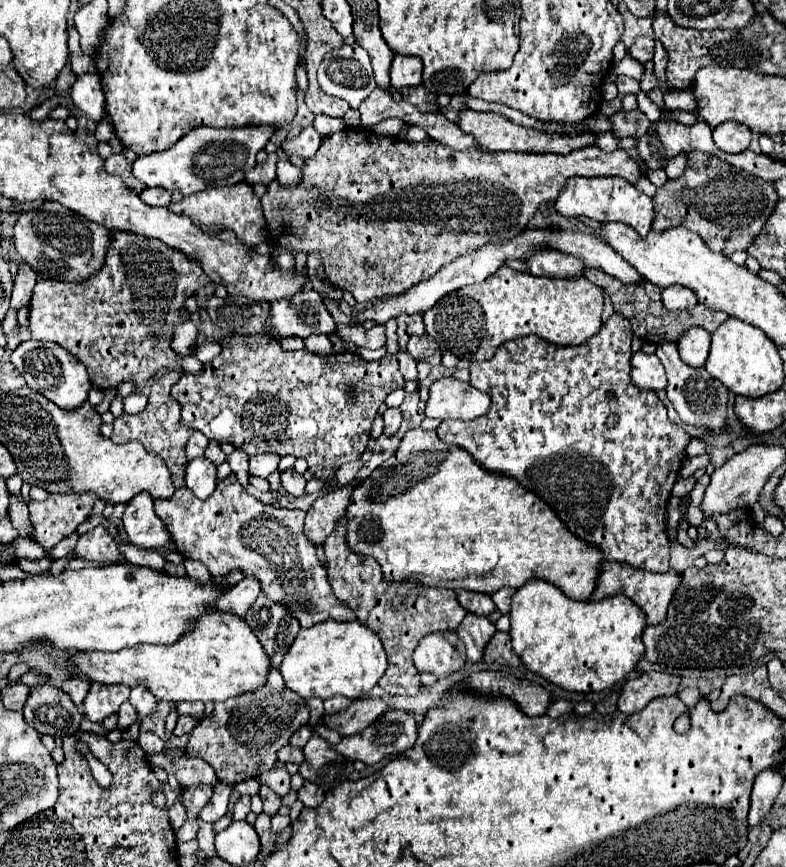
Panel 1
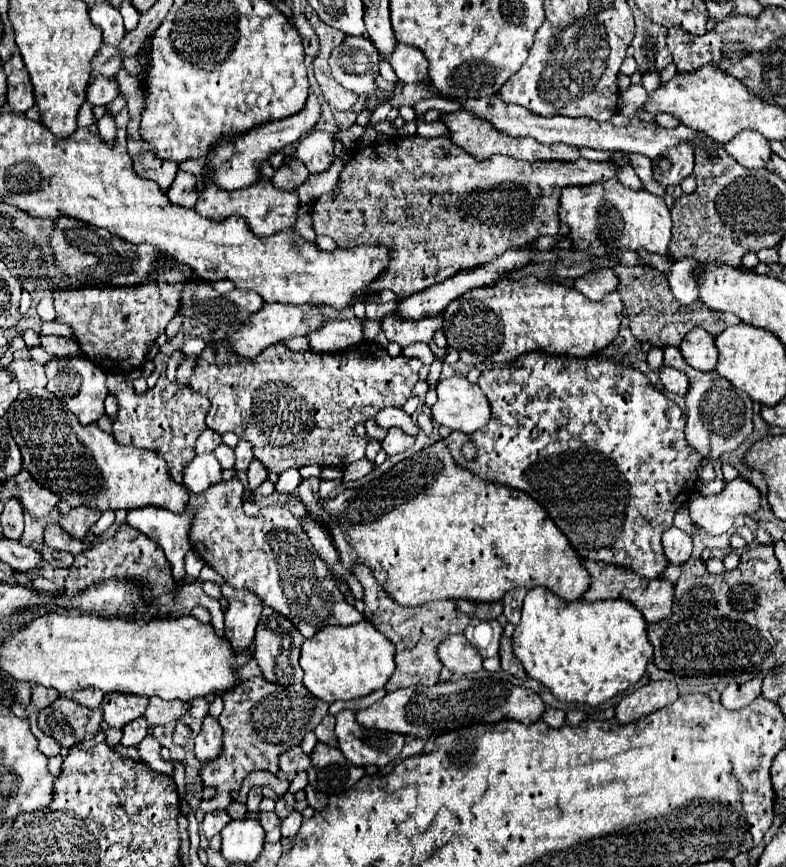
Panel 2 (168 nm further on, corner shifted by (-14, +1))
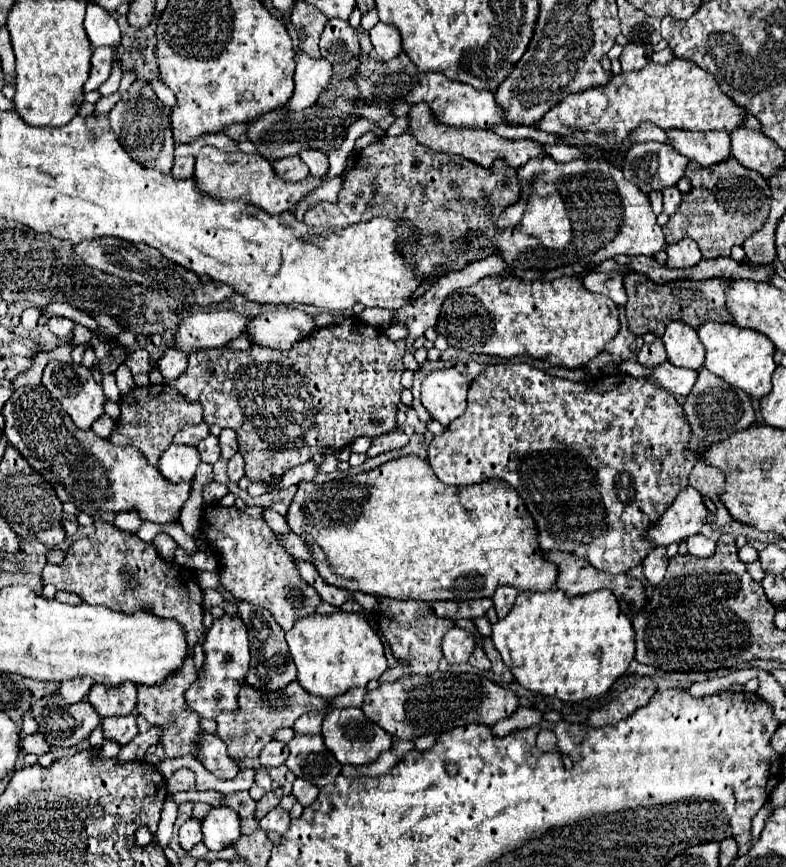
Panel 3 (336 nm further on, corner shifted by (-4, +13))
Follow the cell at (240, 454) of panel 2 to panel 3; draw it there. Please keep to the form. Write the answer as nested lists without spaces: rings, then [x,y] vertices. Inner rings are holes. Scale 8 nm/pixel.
[[[231,428],[221,430],[219,444],[221,444],[221,458],[229,460],[229,458],[237,452],[237,438],[235,438],[235,432],[233,432]]]

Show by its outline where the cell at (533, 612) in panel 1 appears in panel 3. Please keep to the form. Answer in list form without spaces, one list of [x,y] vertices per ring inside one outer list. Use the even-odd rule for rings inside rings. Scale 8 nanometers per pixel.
[[[561,590],[549,592],[521,592],[511,612],[493,624],[491,640],[501,654],[513,678],[527,690],[559,698],[563,702],[581,702],[603,696],[613,682],[625,674],[635,658],[635,632],[629,618],[621,612],[617,598],[609,590],[567,598]]]

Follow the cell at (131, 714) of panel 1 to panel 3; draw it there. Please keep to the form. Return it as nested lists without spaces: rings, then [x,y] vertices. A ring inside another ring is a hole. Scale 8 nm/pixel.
[[[135,714],[125,716],[125,718],[105,718],[101,722],[103,728],[103,736],[107,740],[117,742],[119,746],[129,744],[135,736],[137,736],[137,724],[135,724]]]

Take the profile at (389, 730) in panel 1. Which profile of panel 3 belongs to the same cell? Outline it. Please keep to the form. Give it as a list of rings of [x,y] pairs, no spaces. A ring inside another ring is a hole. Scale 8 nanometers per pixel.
[[[343,708],[343,710],[331,710],[323,720],[323,742],[333,752],[339,764],[351,764],[351,766],[363,766],[371,764],[379,758],[381,752],[389,750],[393,744],[393,738],[377,724],[367,720],[359,708]]]

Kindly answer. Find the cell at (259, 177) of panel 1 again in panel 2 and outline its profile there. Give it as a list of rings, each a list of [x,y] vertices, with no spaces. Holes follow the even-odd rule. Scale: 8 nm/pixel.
[[[295,156],[287,158],[273,174],[271,178],[271,184],[275,184],[275,188],[281,188],[281,190],[287,190],[287,192],[293,192],[299,184],[305,182],[305,178],[309,176],[307,168],[303,166],[301,160],[295,160]]]

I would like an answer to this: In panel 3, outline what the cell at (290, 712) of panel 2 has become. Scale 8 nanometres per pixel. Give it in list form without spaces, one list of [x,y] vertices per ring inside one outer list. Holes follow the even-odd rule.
[[[291,682],[285,690],[271,692],[271,694],[267,694],[267,692],[263,694],[263,692],[253,690],[247,684],[243,684],[243,688],[239,692],[239,710],[219,714],[217,734],[219,734],[219,738],[225,738],[227,752],[235,762],[239,762],[243,758],[257,758],[261,748],[271,742],[271,736],[275,730],[293,726],[293,722],[299,716],[303,716],[311,710],[327,710],[327,708],[329,708],[329,700],[321,700],[321,698],[305,692],[297,682]]]

